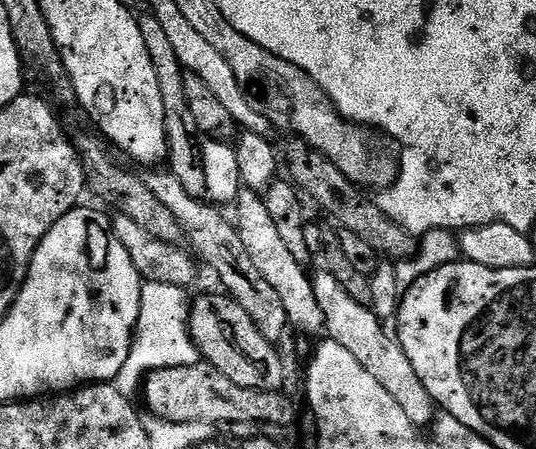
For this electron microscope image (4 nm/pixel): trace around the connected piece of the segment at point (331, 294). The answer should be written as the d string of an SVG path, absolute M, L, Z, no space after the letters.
M325 268L319 269L319 274L314 274L312 281L316 292L316 304L320 304L320 312L324 312L325 333L329 341L352 352L352 356L356 356L356 360L364 364L365 370L386 389L388 396L392 396L392 400L396 400L396 404L404 408L408 420L412 420L419 428L425 427L431 417L430 393L424 388L420 376L416 376L416 368L412 368L412 360L408 360L399 342L391 335L390 338L386 335L387 327L384 322L374 315L367 303L352 300L352 296L348 296L348 292L340 288L336 276L329 274Z

